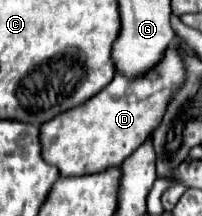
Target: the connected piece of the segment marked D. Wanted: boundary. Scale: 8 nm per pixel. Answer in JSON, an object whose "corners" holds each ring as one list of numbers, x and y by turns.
{"corners":[[173,46,167,48,165,58,157,64,157,68,149,70,141,80,115,76,111,84,85,104,71,108,69,112,61,112,53,120,41,124,39,142,43,160,57,166,61,176,85,176,119,166,157,128,169,104,173,84,177,84,181,76,181,58]]}

